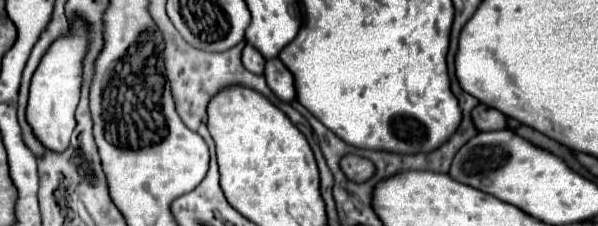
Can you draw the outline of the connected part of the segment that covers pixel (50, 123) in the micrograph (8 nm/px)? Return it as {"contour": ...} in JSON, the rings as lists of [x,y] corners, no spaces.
{"contour":[[[76,20],[74,26],[66,36],[60,36],[50,50],[44,54],[38,70],[34,72],[32,86],[30,86],[30,98],[28,98],[28,108],[26,108],[26,122],[30,124],[36,140],[46,150],[52,152],[64,152],[68,148],[72,130],[76,126],[74,120],[74,110],[80,100],[80,84],[82,84],[82,58],[86,54],[86,22]]]}

